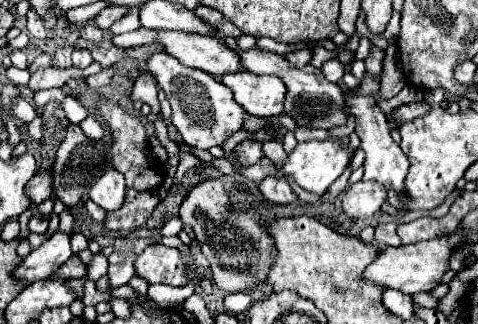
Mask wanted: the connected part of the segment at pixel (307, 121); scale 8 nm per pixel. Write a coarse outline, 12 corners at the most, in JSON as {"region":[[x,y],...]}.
{"region":[[224,44],[254,74],[286,84],[284,112],[298,126],[330,128],[346,122],[344,90],[308,64]]}

